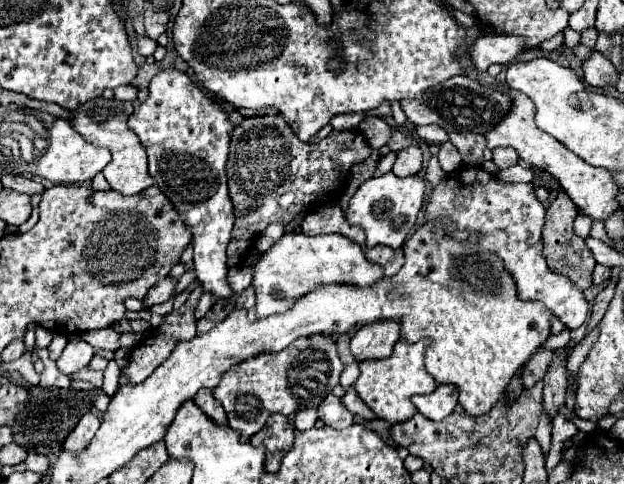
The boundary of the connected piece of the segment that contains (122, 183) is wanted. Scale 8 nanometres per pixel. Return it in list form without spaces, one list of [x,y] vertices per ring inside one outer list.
[[[98,97],[98,99],[82,105],[82,109],[74,111],[74,121],[70,121],[70,123],[74,123],[74,127],[78,127],[78,133],[82,133],[82,137],[86,137],[86,141],[90,141],[92,145],[106,145],[110,149],[112,161],[102,171],[106,181],[110,183],[110,187],[122,195],[136,195],[136,193],[156,185],[156,181],[148,173],[146,153],[138,141],[138,135],[126,125],[126,121],[128,121],[128,117],[124,115],[120,101]]]

